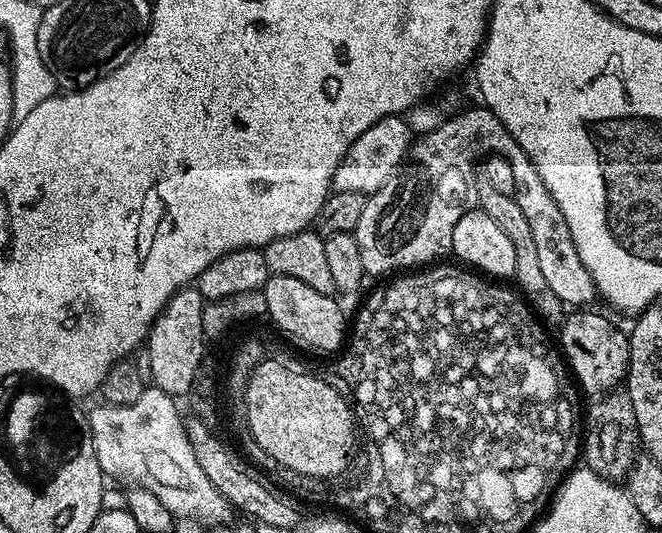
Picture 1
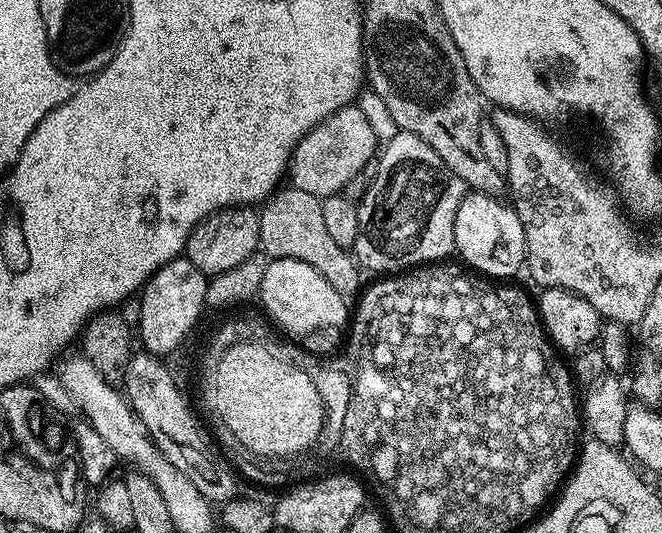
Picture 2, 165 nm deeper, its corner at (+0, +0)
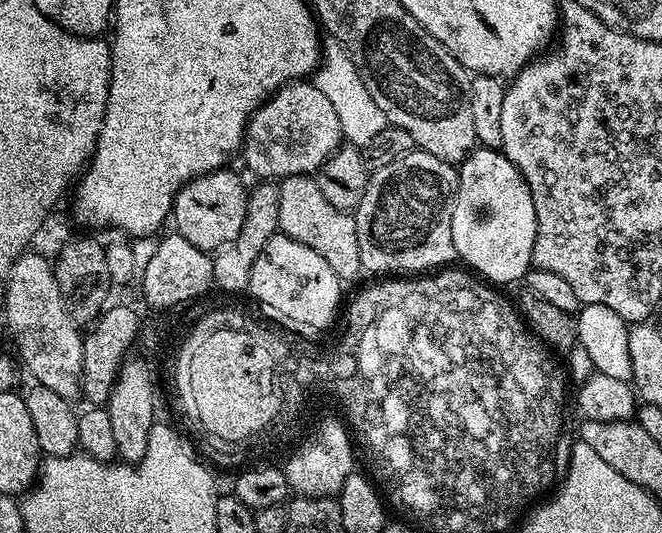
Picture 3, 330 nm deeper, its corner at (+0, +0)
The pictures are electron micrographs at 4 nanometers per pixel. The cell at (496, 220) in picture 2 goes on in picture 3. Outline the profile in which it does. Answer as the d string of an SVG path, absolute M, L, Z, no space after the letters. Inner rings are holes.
M477 146L458 166L456 201L452 207L452 237L457 257L461 261L464 259L473 273L493 285L504 286L500 284L508 284L511 280L523 281L533 267L532 251L536 237L534 202L522 174L506 159L503 151Z

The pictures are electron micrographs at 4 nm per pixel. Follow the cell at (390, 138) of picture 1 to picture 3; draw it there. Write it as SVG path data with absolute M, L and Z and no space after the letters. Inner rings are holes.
M293 82L268 97L265 104L248 119L242 157L245 166L254 175L260 176L256 178L272 182L285 176L319 173L320 167L336 153L343 140L338 113L326 94L322 94L315 83Z

